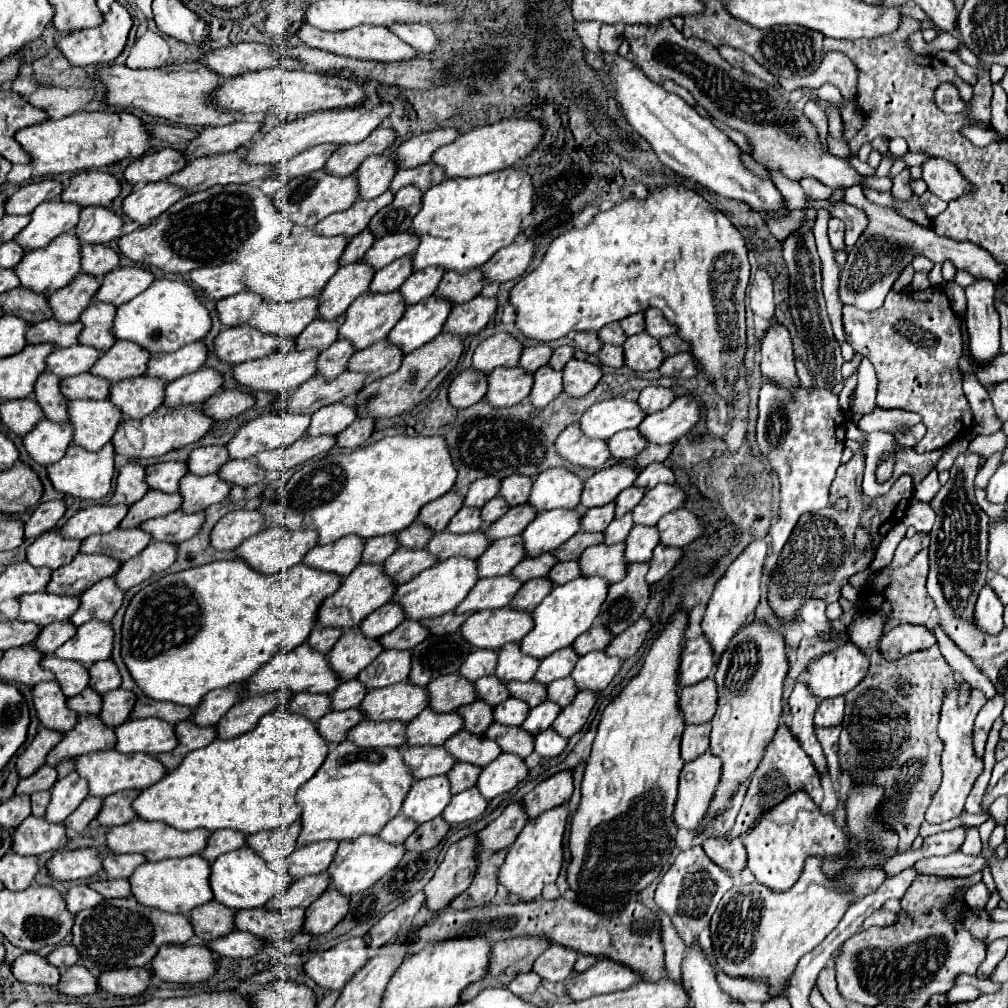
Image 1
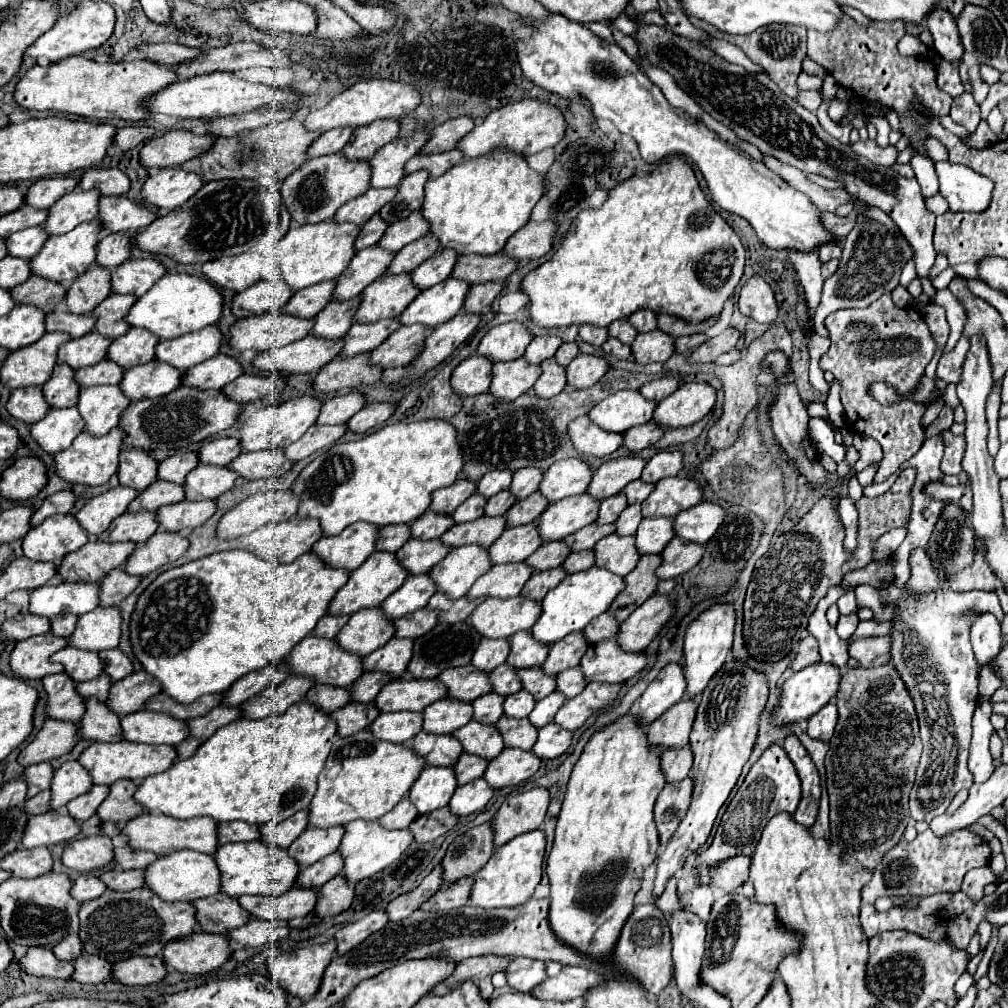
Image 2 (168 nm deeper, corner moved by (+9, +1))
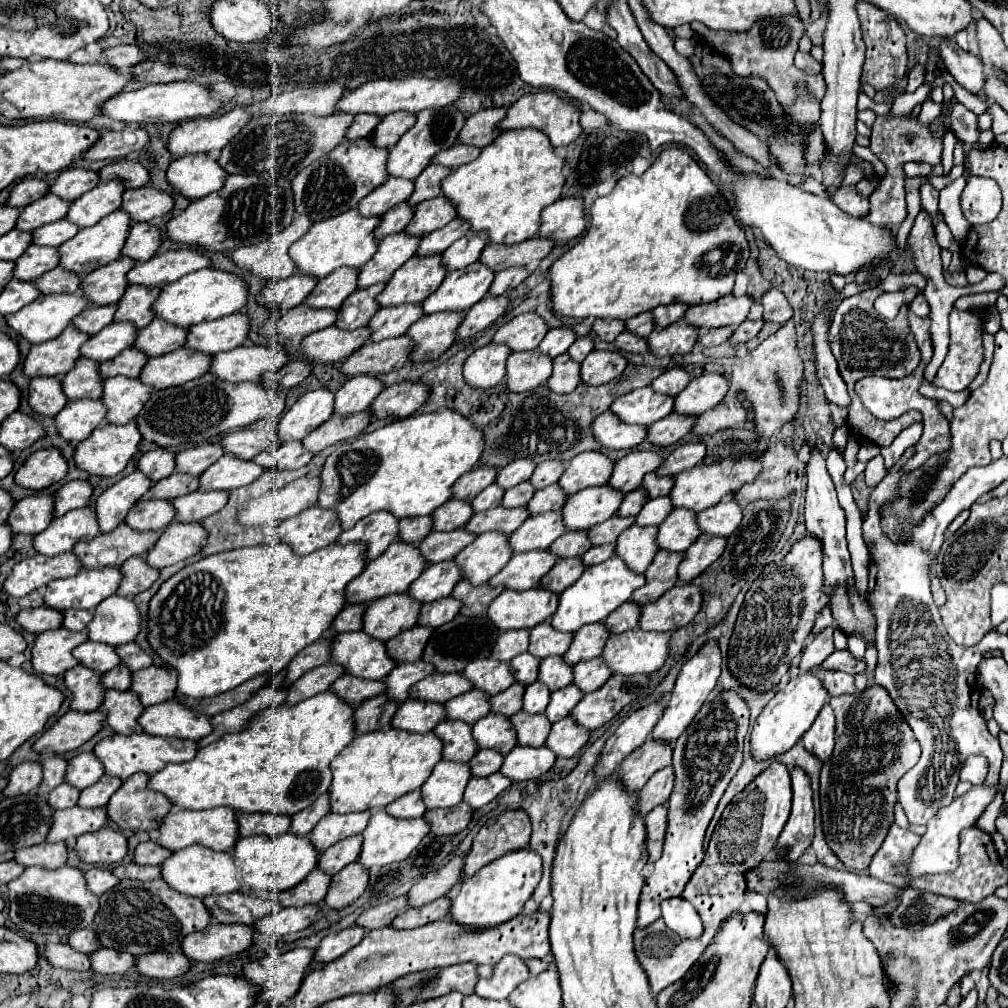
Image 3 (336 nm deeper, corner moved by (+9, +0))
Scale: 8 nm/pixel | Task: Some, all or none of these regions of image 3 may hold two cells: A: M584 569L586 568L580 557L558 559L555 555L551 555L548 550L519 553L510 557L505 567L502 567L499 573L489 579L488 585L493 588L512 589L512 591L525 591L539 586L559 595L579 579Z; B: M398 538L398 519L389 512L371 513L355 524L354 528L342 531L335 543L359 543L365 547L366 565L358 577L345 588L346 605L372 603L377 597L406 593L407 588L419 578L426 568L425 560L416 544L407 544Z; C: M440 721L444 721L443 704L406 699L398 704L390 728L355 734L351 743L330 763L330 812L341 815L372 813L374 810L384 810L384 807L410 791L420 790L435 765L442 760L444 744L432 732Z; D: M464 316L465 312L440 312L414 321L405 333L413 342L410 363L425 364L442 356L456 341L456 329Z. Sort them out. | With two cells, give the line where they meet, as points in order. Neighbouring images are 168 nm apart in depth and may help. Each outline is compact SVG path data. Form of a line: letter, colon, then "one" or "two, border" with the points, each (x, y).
A: two, border (558, 559), (538, 580), (538, 585)
B: two, border (397, 539), (382, 553), (366, 562)
C: two, border (390, 728), (394, 727), (417, 733), (431, 732)
D: one

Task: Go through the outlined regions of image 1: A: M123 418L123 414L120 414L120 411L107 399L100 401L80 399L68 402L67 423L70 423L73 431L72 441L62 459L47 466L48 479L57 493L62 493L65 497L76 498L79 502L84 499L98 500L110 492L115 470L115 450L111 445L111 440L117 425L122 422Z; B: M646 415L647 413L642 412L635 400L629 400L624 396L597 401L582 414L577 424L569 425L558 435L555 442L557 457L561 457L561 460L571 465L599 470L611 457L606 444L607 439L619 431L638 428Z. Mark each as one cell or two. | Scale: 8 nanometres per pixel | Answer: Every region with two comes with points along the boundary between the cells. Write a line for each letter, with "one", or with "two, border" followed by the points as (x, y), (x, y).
A: two, border (110, 442), (108, 441), (95, 451), (71, 444)
B: two, border (578, 424), (579, 430), (586, 436), (605, 441)

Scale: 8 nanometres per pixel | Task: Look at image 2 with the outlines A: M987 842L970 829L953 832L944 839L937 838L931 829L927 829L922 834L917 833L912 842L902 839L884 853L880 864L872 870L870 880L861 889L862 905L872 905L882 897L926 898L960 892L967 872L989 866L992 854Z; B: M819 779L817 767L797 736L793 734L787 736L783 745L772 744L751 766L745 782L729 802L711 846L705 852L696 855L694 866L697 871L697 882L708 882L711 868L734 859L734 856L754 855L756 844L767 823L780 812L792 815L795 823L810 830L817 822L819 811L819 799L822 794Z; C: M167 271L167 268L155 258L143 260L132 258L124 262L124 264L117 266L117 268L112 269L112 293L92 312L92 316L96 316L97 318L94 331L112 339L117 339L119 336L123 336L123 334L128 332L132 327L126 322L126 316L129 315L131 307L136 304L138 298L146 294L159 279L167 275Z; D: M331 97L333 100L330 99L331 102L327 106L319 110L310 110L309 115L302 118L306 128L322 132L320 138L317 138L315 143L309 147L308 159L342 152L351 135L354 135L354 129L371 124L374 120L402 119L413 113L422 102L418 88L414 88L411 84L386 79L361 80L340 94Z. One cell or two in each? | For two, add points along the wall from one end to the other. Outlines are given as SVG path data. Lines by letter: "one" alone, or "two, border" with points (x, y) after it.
A: one
B: two, border (783, 745), (783, 750), (794, 765), (795, 774), (799, 781), (799, 801), (792, 814)
C: two, border (112, 293), (132, 293), (137, 298)
D: two, border (353, 129), (345, 125), (327, 129), (322, 133)

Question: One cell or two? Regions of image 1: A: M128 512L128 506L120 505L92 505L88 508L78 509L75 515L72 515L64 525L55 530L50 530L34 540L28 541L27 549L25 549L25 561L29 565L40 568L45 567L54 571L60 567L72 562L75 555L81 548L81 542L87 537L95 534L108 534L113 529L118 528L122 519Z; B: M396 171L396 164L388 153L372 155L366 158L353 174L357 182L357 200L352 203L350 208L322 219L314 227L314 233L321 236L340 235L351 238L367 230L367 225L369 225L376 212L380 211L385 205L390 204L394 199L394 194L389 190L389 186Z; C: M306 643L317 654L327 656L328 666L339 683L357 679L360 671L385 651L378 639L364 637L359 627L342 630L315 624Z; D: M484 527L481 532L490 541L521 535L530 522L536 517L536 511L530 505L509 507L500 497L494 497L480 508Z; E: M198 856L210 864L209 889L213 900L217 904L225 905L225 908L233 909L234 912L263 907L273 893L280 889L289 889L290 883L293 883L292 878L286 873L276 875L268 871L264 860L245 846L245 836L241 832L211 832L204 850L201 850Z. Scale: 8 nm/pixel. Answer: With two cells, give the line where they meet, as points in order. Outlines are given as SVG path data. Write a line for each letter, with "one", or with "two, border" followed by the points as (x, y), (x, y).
A: two, border (56, 528), (62, 536), (81, 541)
B: two, border (388, 190), (373, 198), (357, 199)
C: two, border (345, 630), (326, 653), (327, 655)
D: two, border (509, 507), (501, 516), (491, 523), (484, 525)
E: two, border (245, 846), (223, 852), (210, 864)

